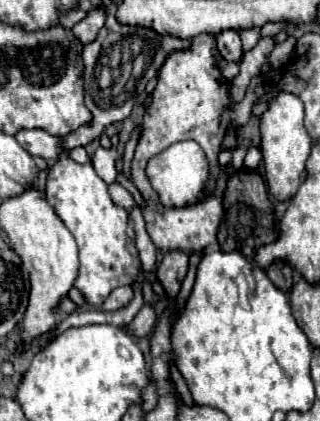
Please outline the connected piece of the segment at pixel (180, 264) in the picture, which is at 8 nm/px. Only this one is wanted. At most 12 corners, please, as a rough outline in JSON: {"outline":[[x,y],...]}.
{"outline":[[171,250],[157,278],[171,298],[179,294],[189,268],[187,252]]}

